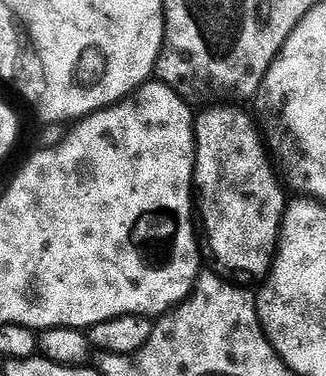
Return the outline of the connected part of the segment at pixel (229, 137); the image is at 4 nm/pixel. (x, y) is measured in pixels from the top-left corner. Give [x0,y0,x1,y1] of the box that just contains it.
[193,103,287,279]

